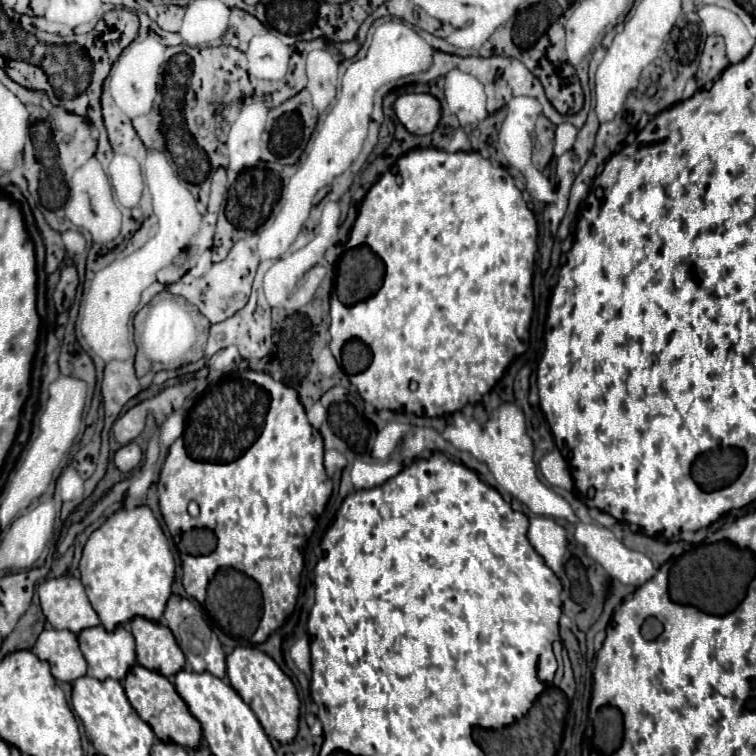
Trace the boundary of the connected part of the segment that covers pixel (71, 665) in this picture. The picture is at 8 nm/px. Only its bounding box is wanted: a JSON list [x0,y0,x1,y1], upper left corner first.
[33,626,87,682]

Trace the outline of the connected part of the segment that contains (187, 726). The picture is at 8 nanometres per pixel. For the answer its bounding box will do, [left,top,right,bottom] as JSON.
[123,664,203,750]

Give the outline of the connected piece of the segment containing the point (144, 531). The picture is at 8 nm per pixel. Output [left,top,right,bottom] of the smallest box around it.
[79,506,175,632]

